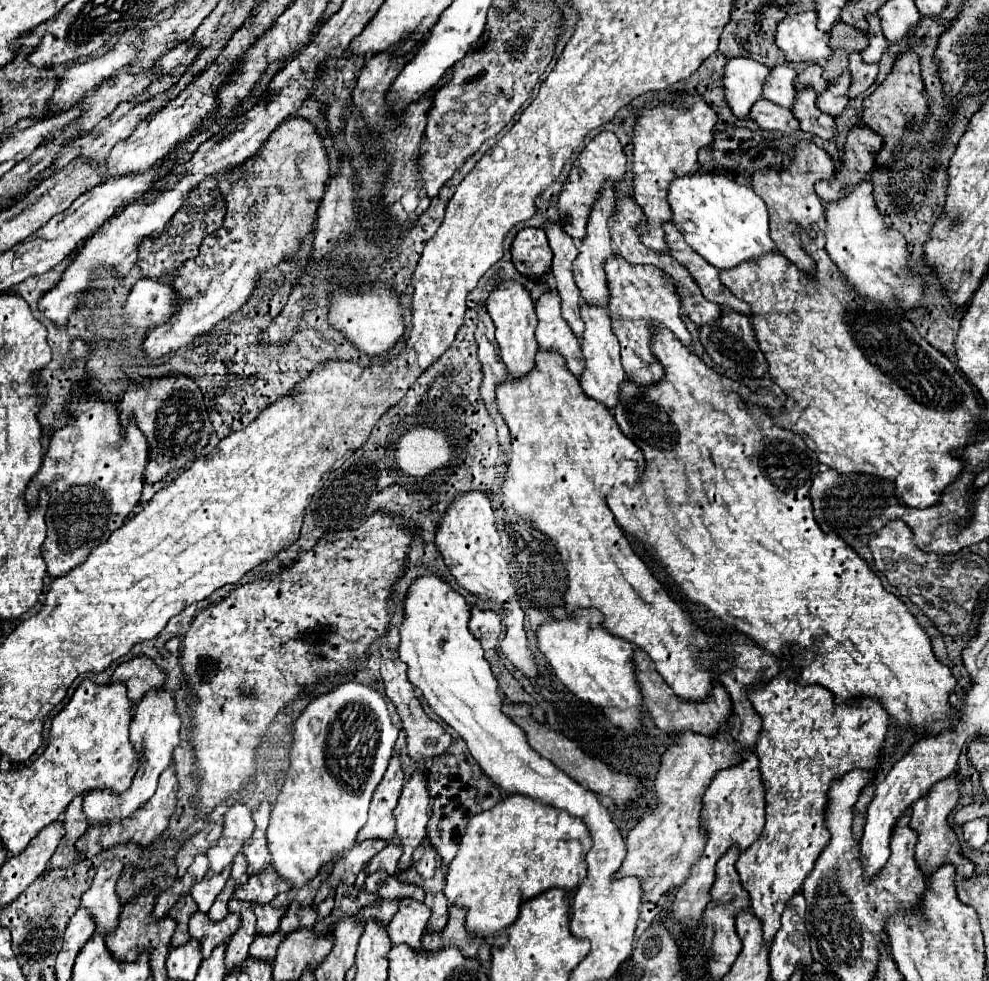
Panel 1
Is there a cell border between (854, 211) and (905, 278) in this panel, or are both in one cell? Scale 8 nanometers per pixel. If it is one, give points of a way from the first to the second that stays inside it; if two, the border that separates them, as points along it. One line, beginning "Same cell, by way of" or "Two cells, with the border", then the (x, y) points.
Same cell, by way of (852, 212), (855, 232), (877, 252)

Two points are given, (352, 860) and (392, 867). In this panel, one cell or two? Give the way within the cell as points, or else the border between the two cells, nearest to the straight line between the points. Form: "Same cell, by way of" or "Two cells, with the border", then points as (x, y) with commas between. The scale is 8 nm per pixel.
Two cells, with the border (364, 869), (366, 867), (366, 864), (376, 854), (378, 854), (380, 850), (383, 850), (386, 846), (389, 846), (391, 843)

